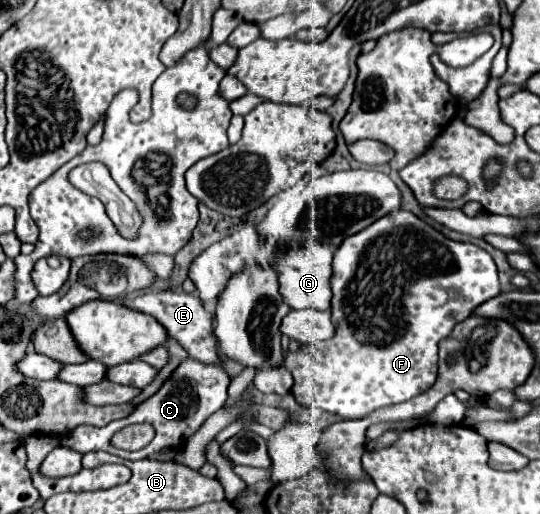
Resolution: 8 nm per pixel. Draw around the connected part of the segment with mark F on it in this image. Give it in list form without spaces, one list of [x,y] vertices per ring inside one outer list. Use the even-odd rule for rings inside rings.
[[[397,209],[391,215],[385,215],[383,219],[377,219],[371,227],[347,237],[341,243],[341,247],[335,251],[335,259],[333,259],[331,289],[333,289],[331,319],[335,323],[335,335],[331,339],[327,339],[327,343],[305,343],[305,345],[301,345],[299,351],[295,351],[295,353],[289,351],[283,365],[287,365],[287,369],[293,373],[295,383],[293,383],[291,393],[295,395],[297,403],[301,403],[305,407],[319,407],[327,413],[339,415],[341,419],[359,419],[359,417],[369,415],[371,411],[375,411],[379,407],[395,405],[395,403],[407,401],[407,399],[427,391],[437,379],[437,343],[443,337],[447,337],[457,323],[467,319],[477,305],[481,305],[487,299],[501,293],[499,279],[497,279],[497,269],[495,269],[495,263],[493,263],[493,259],[487,251],[483,251],[481,247],[471,245],[471,243],[455,243],[455,241],[443,237],[433,227],[429,227],[427,223],[423,223],[419,217],[415,217],[411,211],[405,211],[405,209]]]

